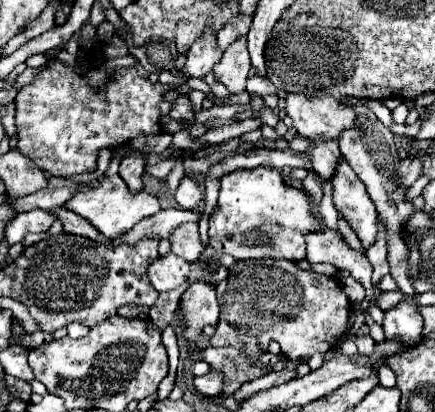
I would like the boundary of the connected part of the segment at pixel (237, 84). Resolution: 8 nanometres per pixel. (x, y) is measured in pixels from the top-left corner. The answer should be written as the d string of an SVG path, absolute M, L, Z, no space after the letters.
M240 36L224 50L222 60L214 66L214 76L228 88L230 94L246 90L246 78L250 72L250 56L246 50L246 36Z

